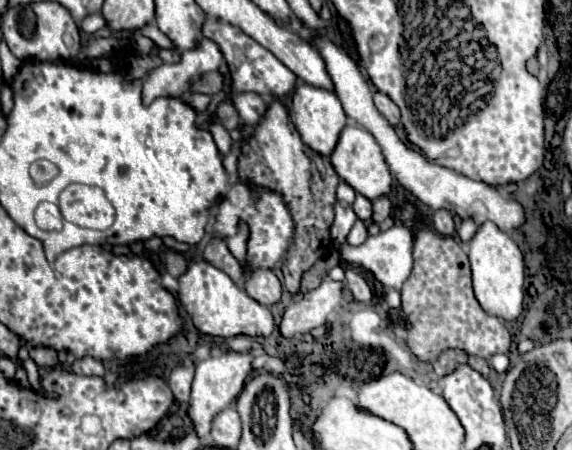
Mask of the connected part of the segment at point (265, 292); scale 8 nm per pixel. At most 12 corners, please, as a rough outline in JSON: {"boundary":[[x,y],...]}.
{"boundary":[[272,269],[246,271],[244,289],[266,307],[282,297]]}

